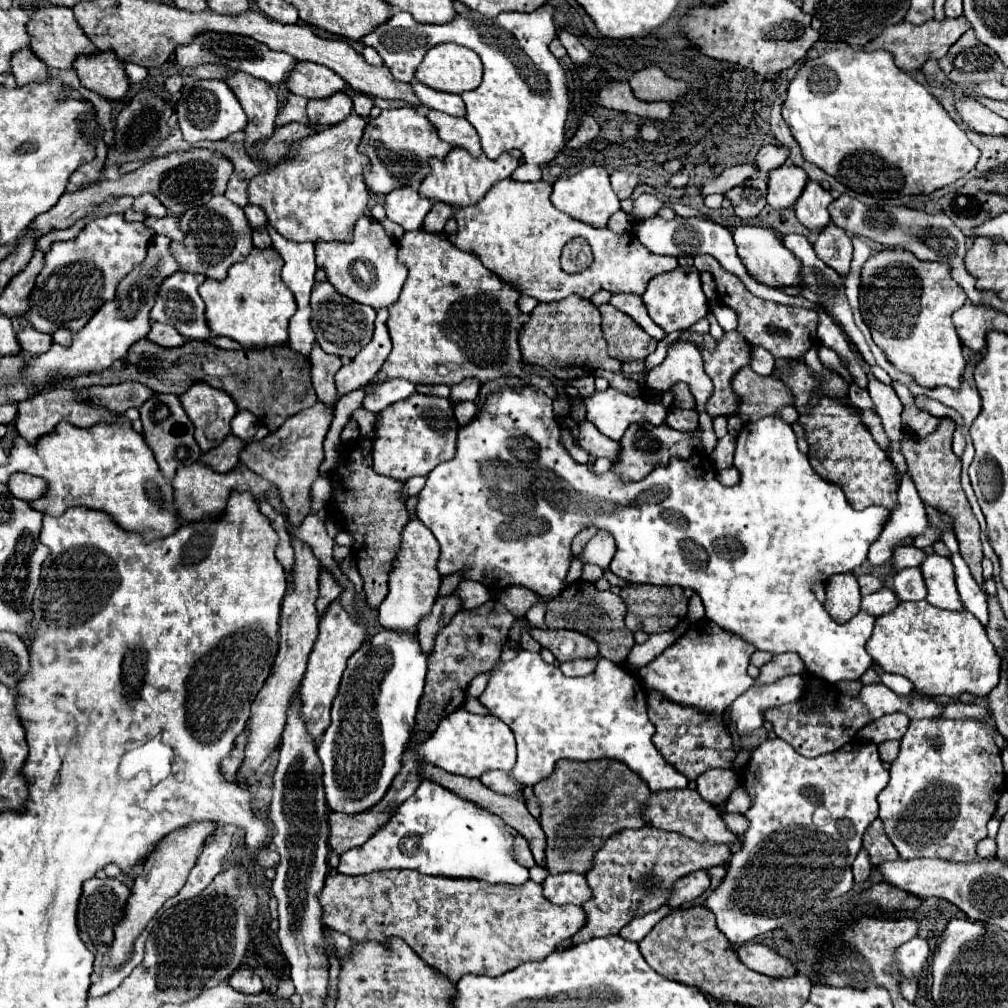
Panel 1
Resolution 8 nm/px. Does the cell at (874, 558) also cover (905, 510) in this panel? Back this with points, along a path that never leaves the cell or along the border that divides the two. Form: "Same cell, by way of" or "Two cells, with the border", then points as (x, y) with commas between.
Same cell, by way of (889, 533)

